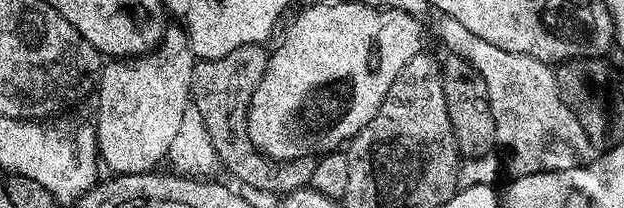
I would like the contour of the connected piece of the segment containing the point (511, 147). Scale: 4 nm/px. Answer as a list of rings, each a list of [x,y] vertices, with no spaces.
[[[443,16],[440,21],[439,36],[447,43],[446,51],[452,56],[465,58],[465,62],[469,62],[473,70],[477,70],[477,74],[485,78],[485,90],[489,90],[489,102],[493,110],[495,138],[498,147],[503,147],[502,155],[505,157],[505,168],[508,173],[515,172],[511,174],[521,177],[542,172],[573,170],[590,164],[595,159],[597,146],[589,138],[589,134],[581,130],[581,122],[577,122],[573,110],[569,110],[569,106],[561,98],[552,65],[543,64],[537,58],[529,58],[525,54],[501,50],[501,46],[492,46],[485,42],[485,38],[477,38],[477,34],[472,34],[467,27],[461,26],[461,22],[448,16]]]

